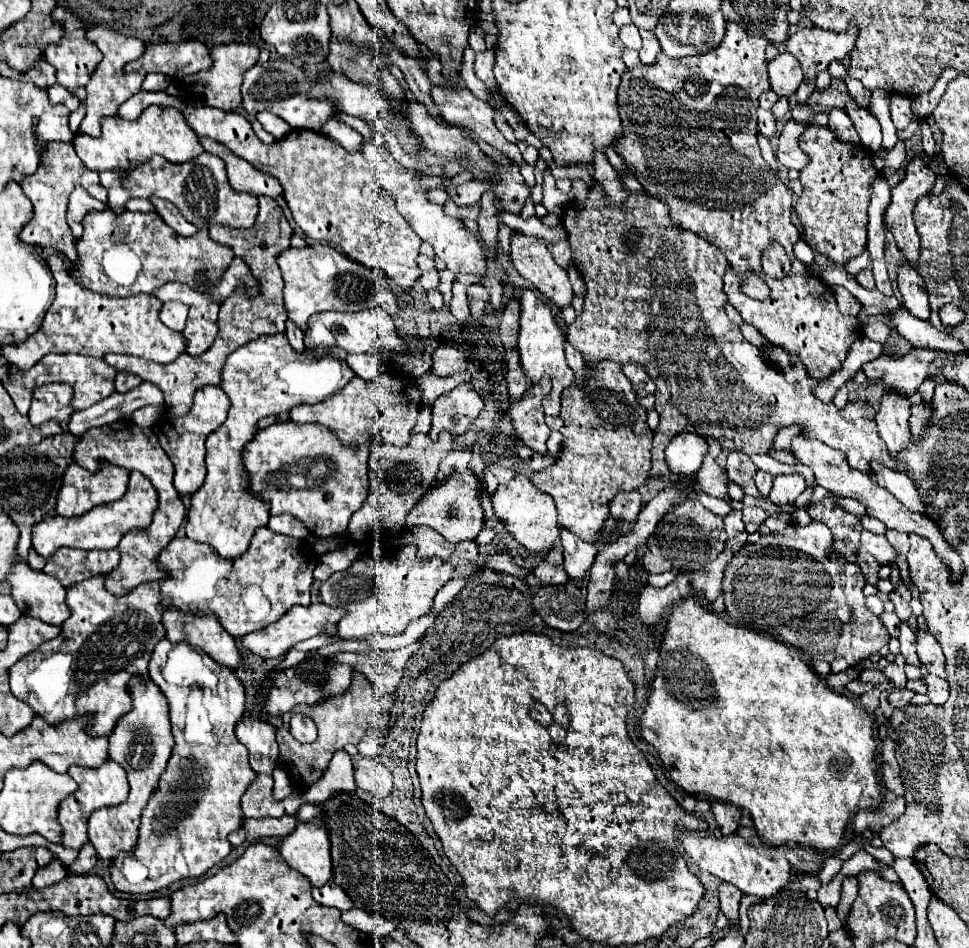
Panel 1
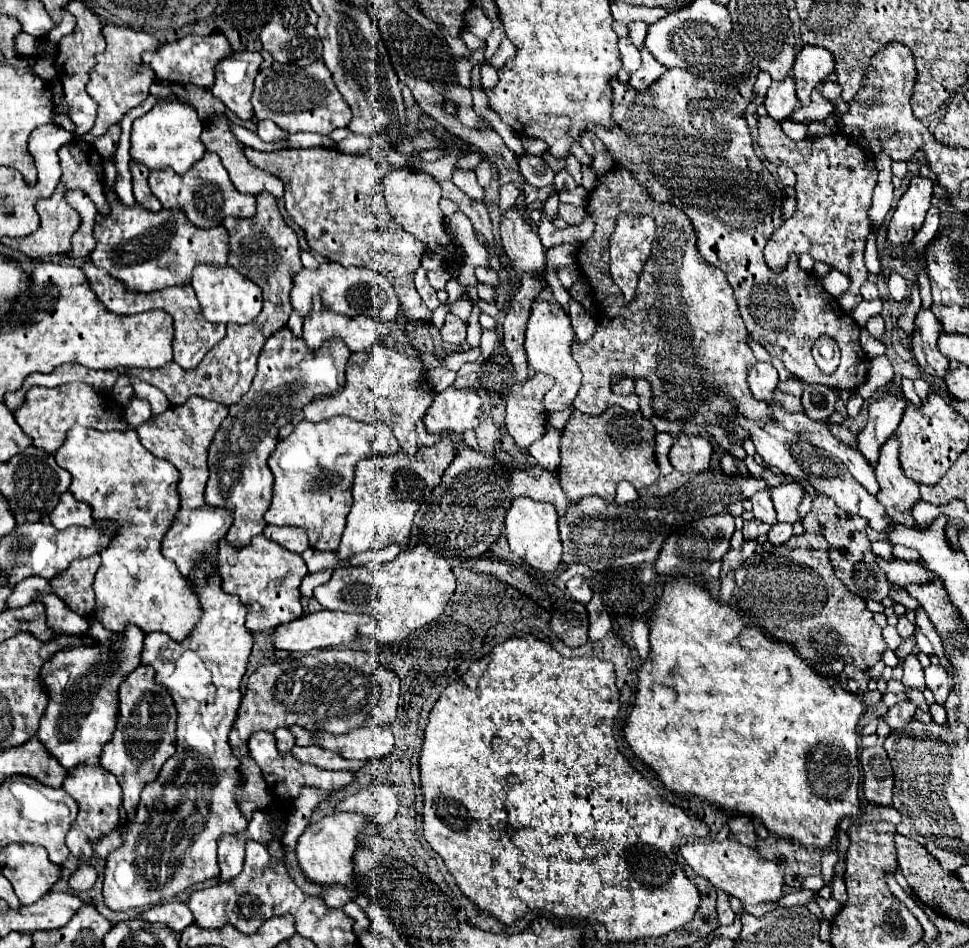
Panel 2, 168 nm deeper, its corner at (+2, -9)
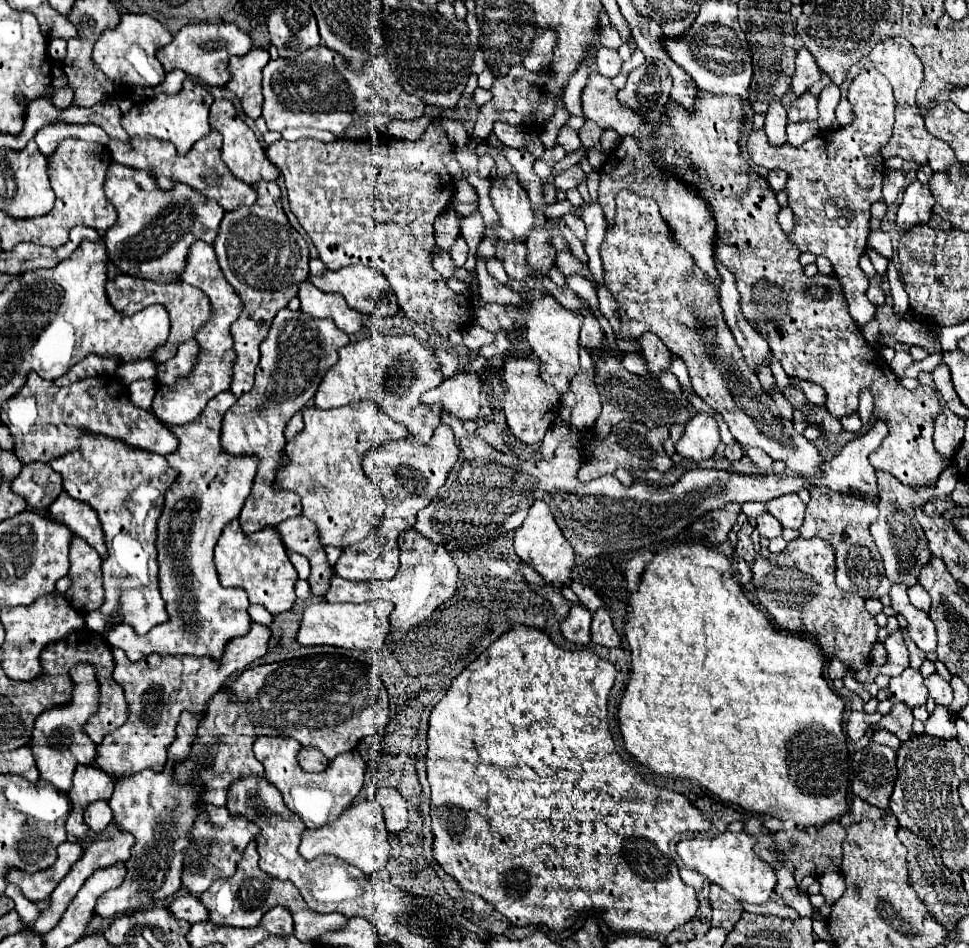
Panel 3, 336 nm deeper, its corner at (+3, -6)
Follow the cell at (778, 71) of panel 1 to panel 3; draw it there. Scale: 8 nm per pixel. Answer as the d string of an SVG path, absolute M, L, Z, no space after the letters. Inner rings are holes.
M773 99L769 103L769 111L765 117L765 133L773 147L781 147L783 143L787 143L785 127L787 127L787 111L779 99Z

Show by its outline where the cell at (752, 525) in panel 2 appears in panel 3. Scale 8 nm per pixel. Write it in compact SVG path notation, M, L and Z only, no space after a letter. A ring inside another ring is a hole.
M745 523L741 525L739 533L737 533L737 545L735 545L735 553L739 557L743 557L749 565L755 561L755 547L753 547L753 541L751 541L751 531L753 531L753 525L751 523Z

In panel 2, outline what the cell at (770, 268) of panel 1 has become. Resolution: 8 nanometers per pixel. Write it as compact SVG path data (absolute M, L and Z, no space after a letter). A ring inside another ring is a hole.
M758 116L758 144L762 146L764 156L776 154L774 162L794 170L798 178L796 212L770 236L764 248L766 264L773 273L780 273L787 265L790 252L810 254L814 260L830 264L852 280L850 290L846 290L846 294L838 300L846 312L852 310L862 300L860 286L868 278L868 270L864 266L864 248L866 236L870 232L868 210L872 206L872 192L878 176L872 154L842 134L792 142L780 130L780 124L770 116Z

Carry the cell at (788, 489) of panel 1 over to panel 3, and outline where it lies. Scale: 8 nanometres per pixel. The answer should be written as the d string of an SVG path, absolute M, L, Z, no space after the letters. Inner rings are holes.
M783 495L767 503L769 513L781 521L783 527L799 529L805 519L805 503L797 495Z

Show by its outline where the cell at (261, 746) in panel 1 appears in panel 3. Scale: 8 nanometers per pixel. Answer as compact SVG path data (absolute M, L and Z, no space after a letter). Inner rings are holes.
M259 737L253 745L255 757L265 767L265 777L279 787L285 805L303 819L309 829L323 827L329 821L339 819L339 815L351 807L353 799L359 795L365 777L365 761L359 753L343 753L325 769L325 773L307 773L297 763L297 753L301 745L291 737Z

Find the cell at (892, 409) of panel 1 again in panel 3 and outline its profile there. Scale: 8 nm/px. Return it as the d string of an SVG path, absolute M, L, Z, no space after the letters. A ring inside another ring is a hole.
M877 471L877 485L879 485L879 505L877 505L879 519L871 525L871 535L875 537L875 543L879 547L885 565L885 575L891 583L903 583L907 587L913 587L919 583L917 581L919 571L931 559L925 533L915 519L915 507L925 505L933 495L939 495L939 489L929 489L929 493L927 489L915 491L913 487L905 487L885 471Z

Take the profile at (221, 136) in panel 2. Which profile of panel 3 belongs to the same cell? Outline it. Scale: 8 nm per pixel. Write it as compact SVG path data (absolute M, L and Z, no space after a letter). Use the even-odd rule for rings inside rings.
M221 99L221 101L215 101L213 107L211 107L211 127L217 129L221 135L223 135L223 149L221 149L221 159L225 161L225 165L231 169L231 173L249 183L249 185L255 185L259 183L261 179L265 181L275 181L279 177L279 169L267 161L267 155L265 155L265 149L263 145L259 143L259 139L255 137L255 133L251 131L251 127L239 117L237 109L233 107L233 103L229 99Z

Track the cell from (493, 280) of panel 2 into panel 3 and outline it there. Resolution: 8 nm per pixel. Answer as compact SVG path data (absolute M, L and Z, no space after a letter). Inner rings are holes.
M489 259L489 261L487 261L487 271L489 271L493 277L497 277L499 283L507 283L507 281L509 281L509 277L507 277L503 265L499 263L499 259Z

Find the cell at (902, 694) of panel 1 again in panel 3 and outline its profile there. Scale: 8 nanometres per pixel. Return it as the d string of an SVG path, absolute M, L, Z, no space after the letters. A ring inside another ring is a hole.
M905 703L893 705L893 709L887 715L883 715L879 721L881 729L893 733L903 743L907 743L911 739L911 725L913 725L913 715Z

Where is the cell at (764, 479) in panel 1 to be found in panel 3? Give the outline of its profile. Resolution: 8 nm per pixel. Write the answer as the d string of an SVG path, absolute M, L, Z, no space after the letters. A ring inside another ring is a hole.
M765 513L765 515L761 515L759 519L757 519L757 529L759 529L759 533L761 533L761 537L765 537L765 539L775 539L775 537L781 537L781 523L771 515L771 513Z

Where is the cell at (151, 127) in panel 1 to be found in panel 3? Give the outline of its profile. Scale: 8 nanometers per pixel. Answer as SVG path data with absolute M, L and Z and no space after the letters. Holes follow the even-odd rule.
M185 79L183 81L183 89L175 95L155 95L153 99L149 99L147 103L141 105L133 105L131 111L123 113L121 117L121 125L125 131L129 131L129 135L139 135L139 137L159 137L165 141L175 143L177 153L185 155L195 141L199 141L203 135L207 135L211 131L209 127L209 107L213 103L213 95L207 91L205 85L195 83L193 79Z

